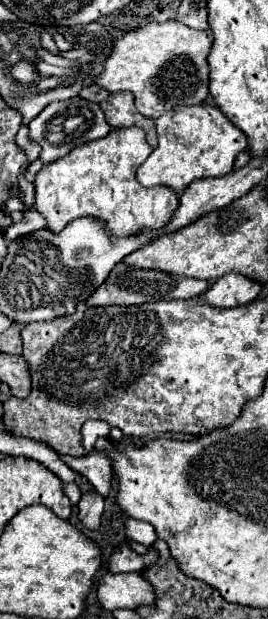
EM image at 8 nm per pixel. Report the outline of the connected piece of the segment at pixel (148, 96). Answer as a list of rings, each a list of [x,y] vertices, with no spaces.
[[[181,22],[147,24],[139,30],[127,32],[113,42],[111,54],[103,64],[103,72],[93,78],[93,84],[115,94],[131,92],[139,114],[155,120],[167,110],[183,104],[203,104],[209,96],[209,72],[205,72],[205,58],[211,48],[207,32],[195,32]]]

